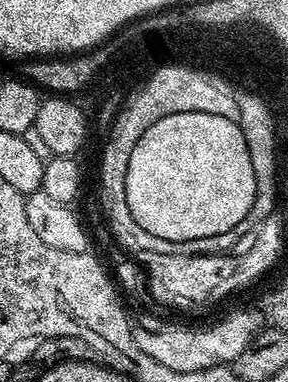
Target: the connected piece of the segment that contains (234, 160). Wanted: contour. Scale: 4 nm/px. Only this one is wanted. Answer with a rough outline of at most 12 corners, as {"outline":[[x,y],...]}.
{"outline":[[156,122],[128,162],[164,240],[233,232],[255,190],[238,124]]}

